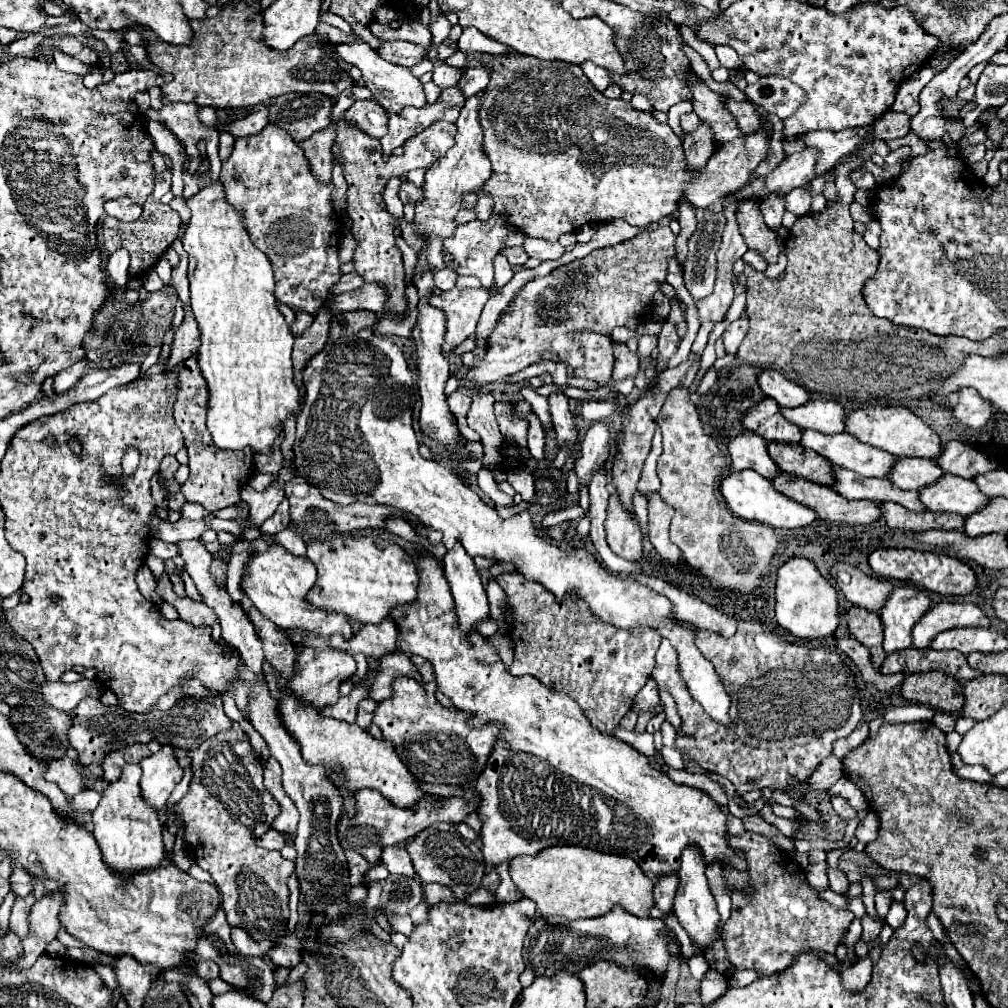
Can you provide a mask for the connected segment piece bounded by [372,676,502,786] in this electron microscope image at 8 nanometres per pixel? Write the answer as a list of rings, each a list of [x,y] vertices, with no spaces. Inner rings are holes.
[[[404,676],[394,680],[392,696],[378,702],[372,722],[382,730],[384,740],[394,744],[398,758],[402,758],[416,780],[452,786],[476,782],[502,728],[498,724],[486,724],[484,728],[466,724],[466,714],[454,708],[442,708],[434,694],[426,692],[418,680]]]

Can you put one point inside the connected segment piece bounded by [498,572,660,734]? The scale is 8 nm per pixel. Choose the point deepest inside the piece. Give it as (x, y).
(560, 642)

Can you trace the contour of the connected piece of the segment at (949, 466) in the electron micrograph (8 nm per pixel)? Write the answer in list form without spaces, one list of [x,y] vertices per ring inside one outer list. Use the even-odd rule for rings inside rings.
[[[962,442],[944,444],[942,458],[936,458],[936,462],[942,466],[944,472],[966,480],[974,480],[978,474],[986,474],[990,470],[1000,468],[1000,464],[996,460],[990,460],[986,452]]]

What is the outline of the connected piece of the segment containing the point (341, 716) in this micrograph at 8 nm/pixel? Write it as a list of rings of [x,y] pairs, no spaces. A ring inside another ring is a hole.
[[[368,684],[366,686],[358,686],[354,688],[348,696],[342,696],[334,706],[326,706],[326,710],[322,710],[324,716],[332,716],[336,720],[344,720],[348,724],[354,724],[356,722],[356,706],[362,698],[368,696]]]

